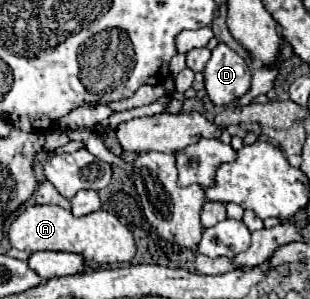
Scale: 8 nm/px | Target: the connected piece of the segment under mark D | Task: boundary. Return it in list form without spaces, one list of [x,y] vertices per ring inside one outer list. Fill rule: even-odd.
[[[218,44],[212,50],[212,58],[202,74],[206,94],[216,106],[228,106],[250,90],[252,72],[246,60],[226,44]]]

